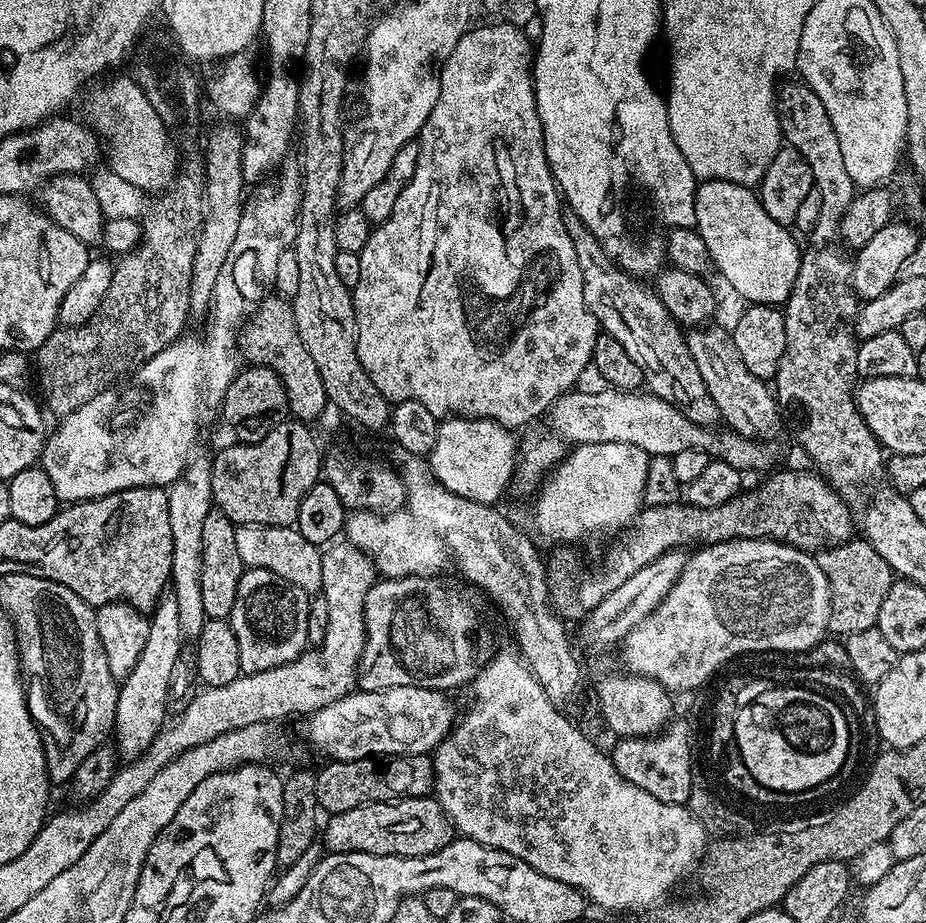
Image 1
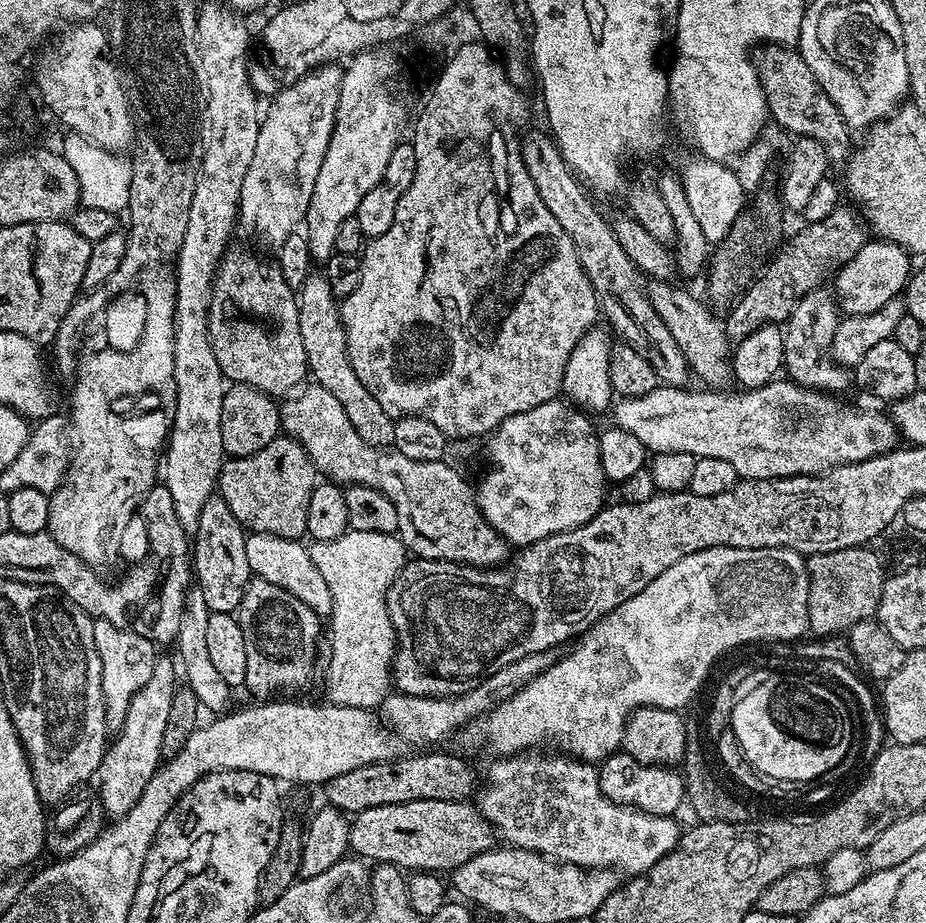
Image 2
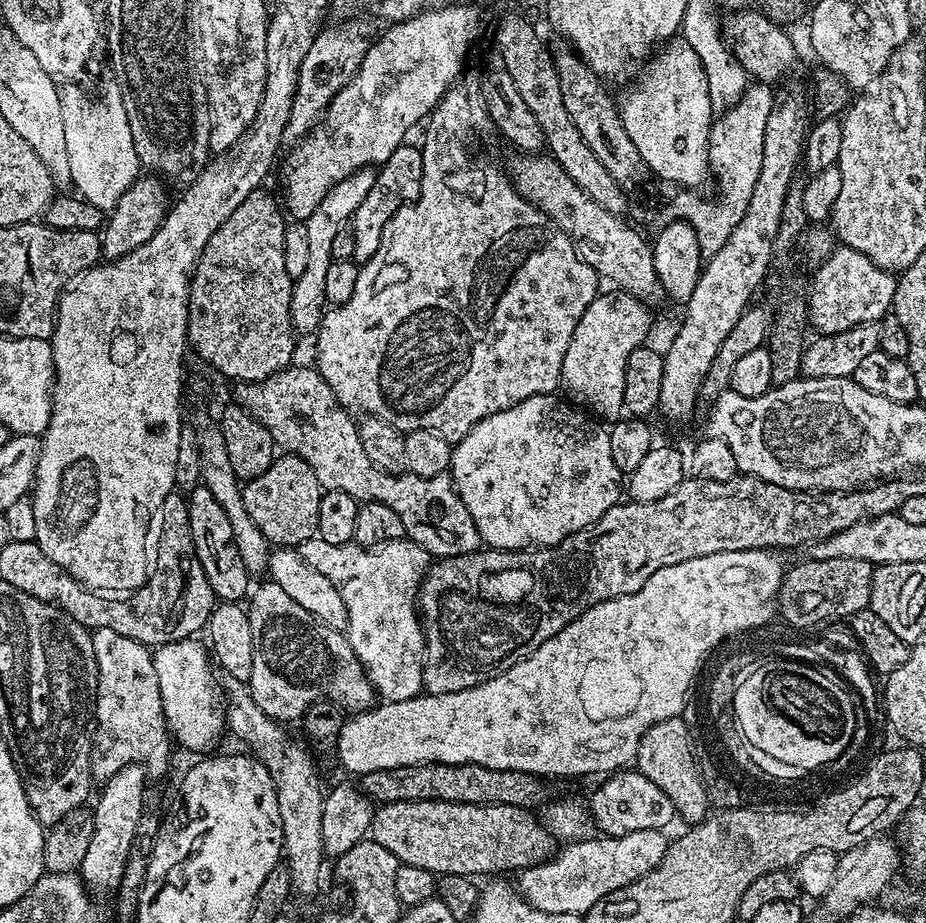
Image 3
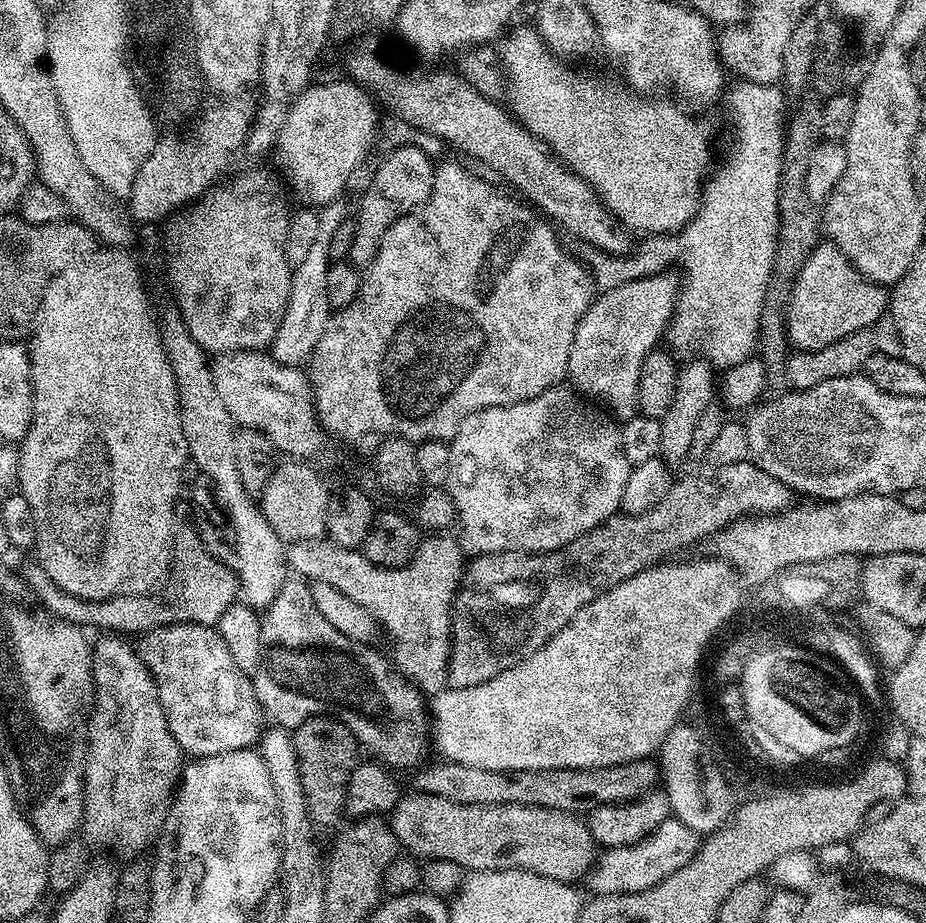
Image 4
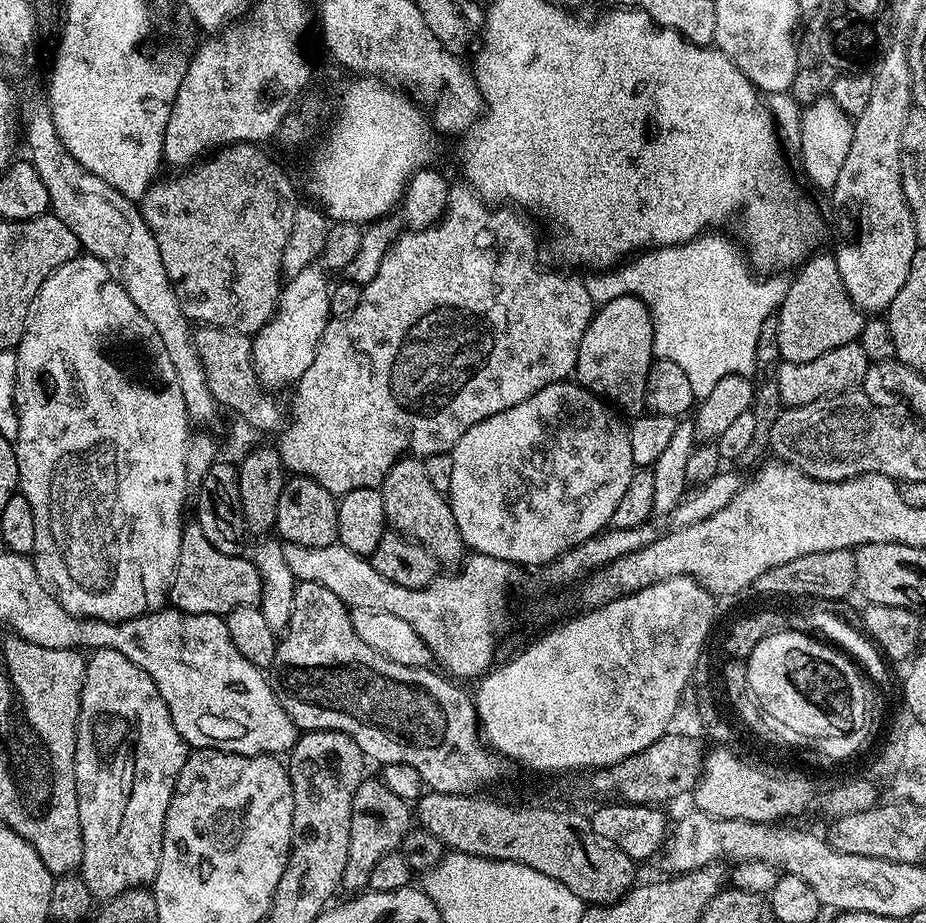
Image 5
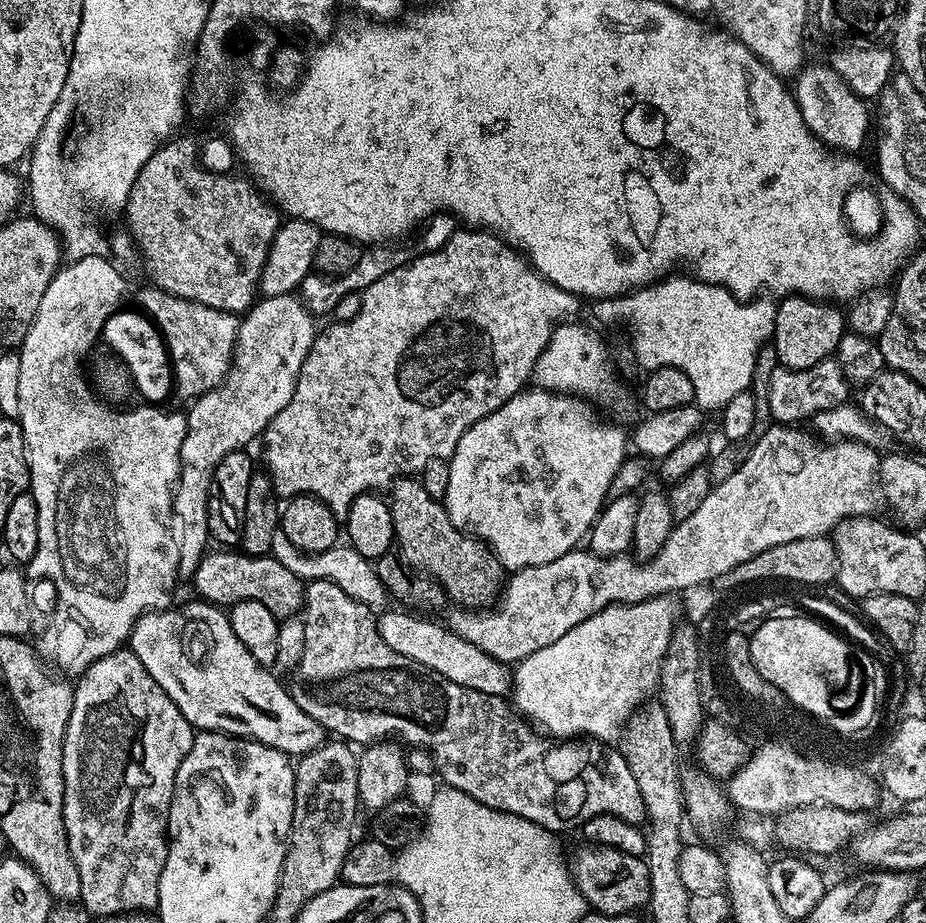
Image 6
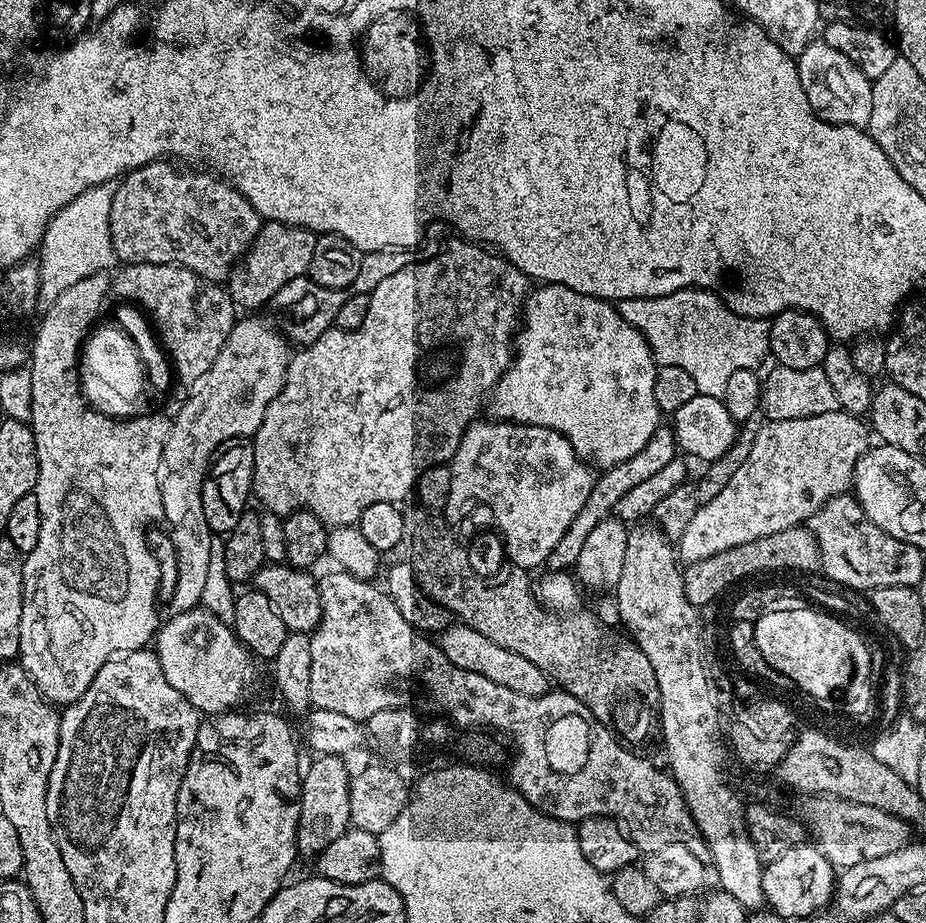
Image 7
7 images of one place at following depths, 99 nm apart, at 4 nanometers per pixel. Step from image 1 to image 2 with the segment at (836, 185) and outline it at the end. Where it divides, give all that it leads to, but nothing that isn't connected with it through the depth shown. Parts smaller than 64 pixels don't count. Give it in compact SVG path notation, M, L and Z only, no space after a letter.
M760 44L753 51L752 65L756 68L756 77L764 91L768 103L768 115L780 128L792 132L793 137L805 136L814 138L824 151L824 159L829 165L843 165L848 160L854 140L851 140L850 129L838 114L834 102L818 86L810 66L800 56L795 47L783 44Z

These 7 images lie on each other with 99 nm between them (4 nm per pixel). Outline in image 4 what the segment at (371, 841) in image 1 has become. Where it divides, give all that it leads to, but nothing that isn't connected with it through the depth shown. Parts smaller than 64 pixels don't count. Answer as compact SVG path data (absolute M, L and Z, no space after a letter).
M411 795L397 802L390 823L397 845L413 857L449 859L469 873L517 868L563 884L583 881L598 859L598 845L579 815L538 806L474 806Z

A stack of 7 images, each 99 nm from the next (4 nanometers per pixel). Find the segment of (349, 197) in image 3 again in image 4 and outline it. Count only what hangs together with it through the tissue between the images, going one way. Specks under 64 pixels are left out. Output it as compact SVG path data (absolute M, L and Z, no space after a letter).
M340 202L326 204L320 216L320 237L314 242L310 254L302 258L300 264L295 265L292 273L292 289L286 306L286 314L282 318L282 326L278 326L278 334L272 339L270 355L279 364L300 366L316 351L318 342L326 330L330 319L330 309L326 298L326 270L330 263L328 251L332 231L340 224L345 223L344 208Z

